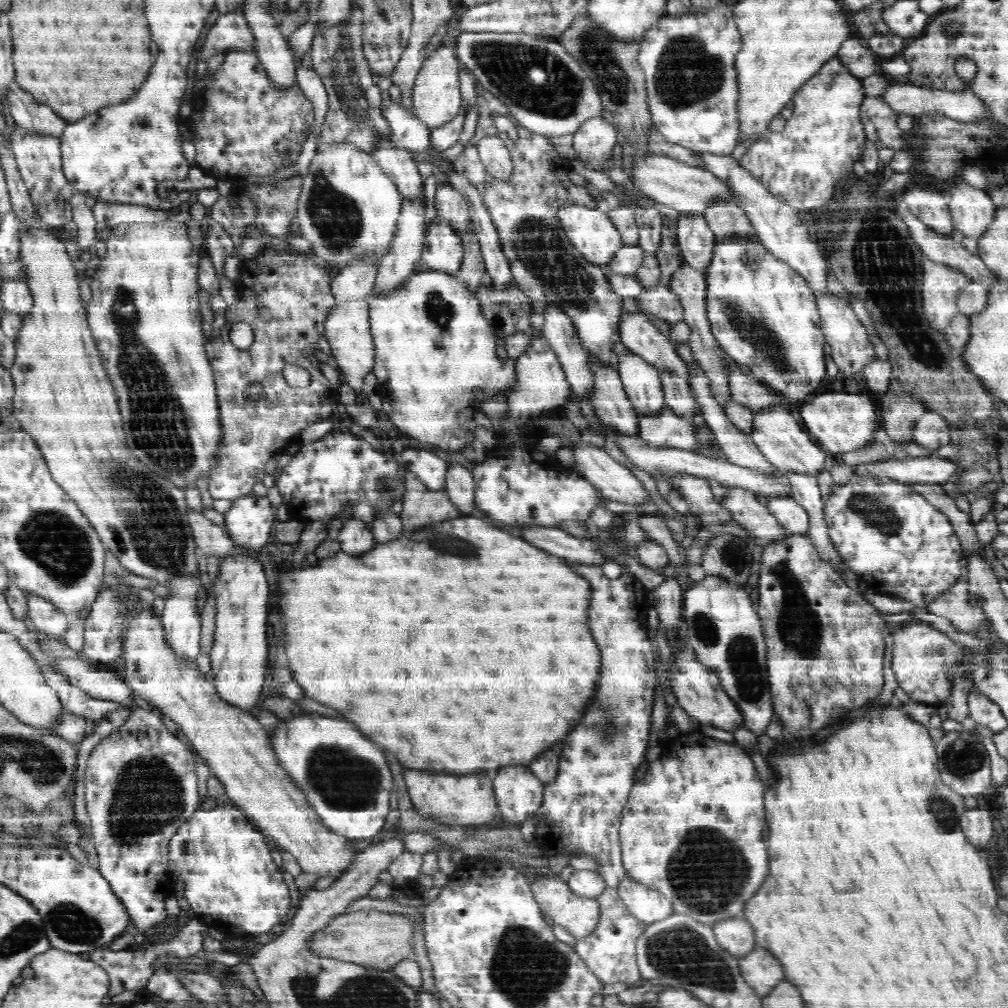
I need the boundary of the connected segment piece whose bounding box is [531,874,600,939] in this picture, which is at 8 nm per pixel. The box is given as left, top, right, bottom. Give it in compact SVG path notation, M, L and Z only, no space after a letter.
M558 875L538 877L531 884L542 913L551 924L560 924L574 938L588 936L600 920L600 905L595 898L578 896Z

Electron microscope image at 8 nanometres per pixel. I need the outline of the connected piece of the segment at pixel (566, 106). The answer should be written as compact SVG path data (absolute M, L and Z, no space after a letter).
M462 32L453 48L462 67L509 108L524 130L561 137L579 131L590 119L602 119L598 87L579 61L554 40L524 32Z

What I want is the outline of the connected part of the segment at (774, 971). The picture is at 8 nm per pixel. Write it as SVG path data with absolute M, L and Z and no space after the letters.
M755 947L750 954L738 959L744 982L748 984L757 998L762 999L784 980L784 969L770 951Z

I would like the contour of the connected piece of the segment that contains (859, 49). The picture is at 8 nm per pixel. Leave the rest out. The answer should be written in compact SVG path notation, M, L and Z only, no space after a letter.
M856 35L844 40L837 57L859 79L882 73L879 68L879 58L868 48L865 41Z

